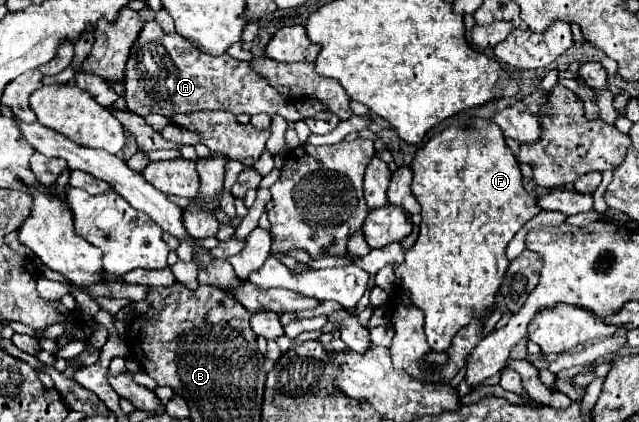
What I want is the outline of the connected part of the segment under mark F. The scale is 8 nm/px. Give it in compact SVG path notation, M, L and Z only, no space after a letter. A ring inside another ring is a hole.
M469 117L465 121L461 121L459 125L451 125L439 133L435 133L413 157L413 163L411 163L411 171L413 171L413 183L411 183L411 191L413 195L417 197L419 205L421 205L421 231L419 231L419 237L417 241L413 243L411 249L405 251L405 261L395 269L395 277L397 277L397 285L401 289L407 289L411 293L411 301L413 305L417 305L423 313L425 313L425 335L429 339L429 345L433 351L445 351L449 345L451 345L451 339L453 335L471 321L473 315L481 315L481 313L487 313L489 309L493 309L493 303L495 303L495 293L499 291L499 285L501 285L501 279L509 267L509 261L505 257L505 249L509 245L509 241L513 239L513 235L523 227L525 221L533 219L535 215L541 213L537 201L523 189L523 175L521 175L521 169L519 169L519 163L515 159L515 155L511 153L511 149L505 145L505 137L501 133L501 129L491 121L491 119L481 119L481 117Z

